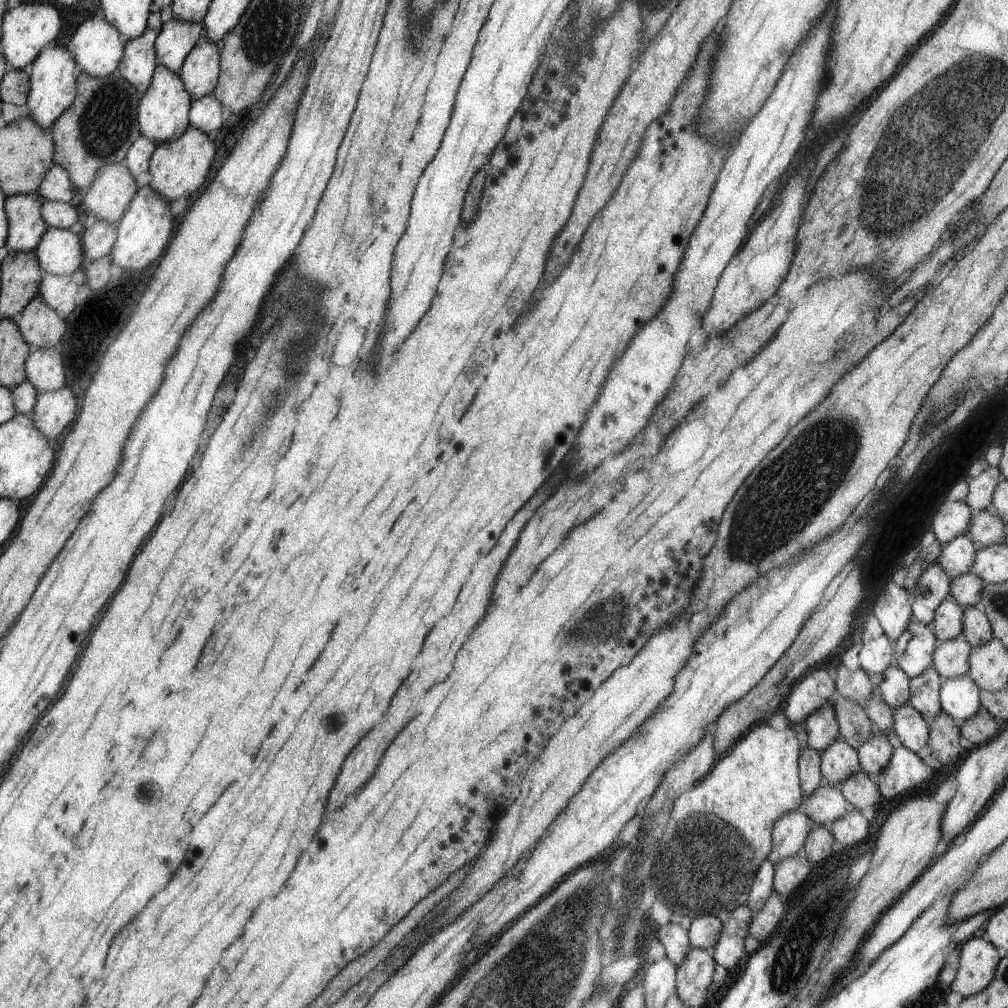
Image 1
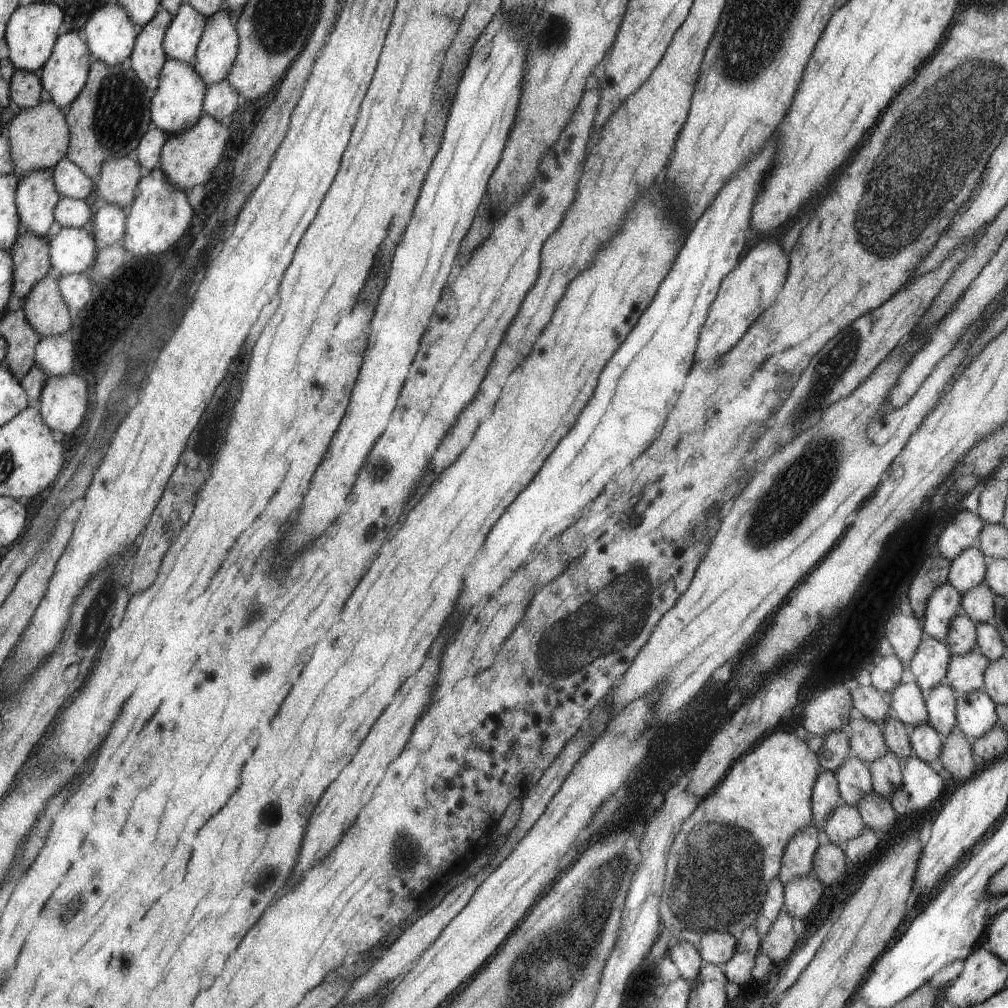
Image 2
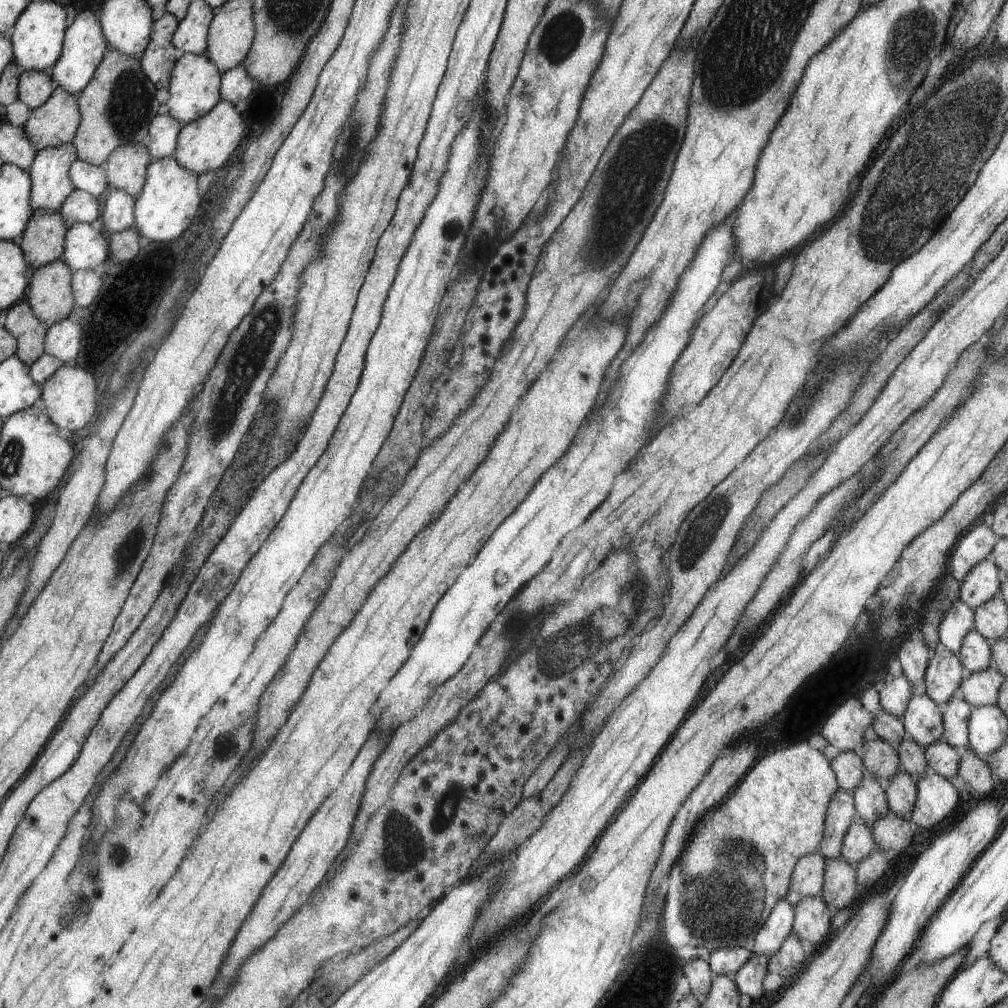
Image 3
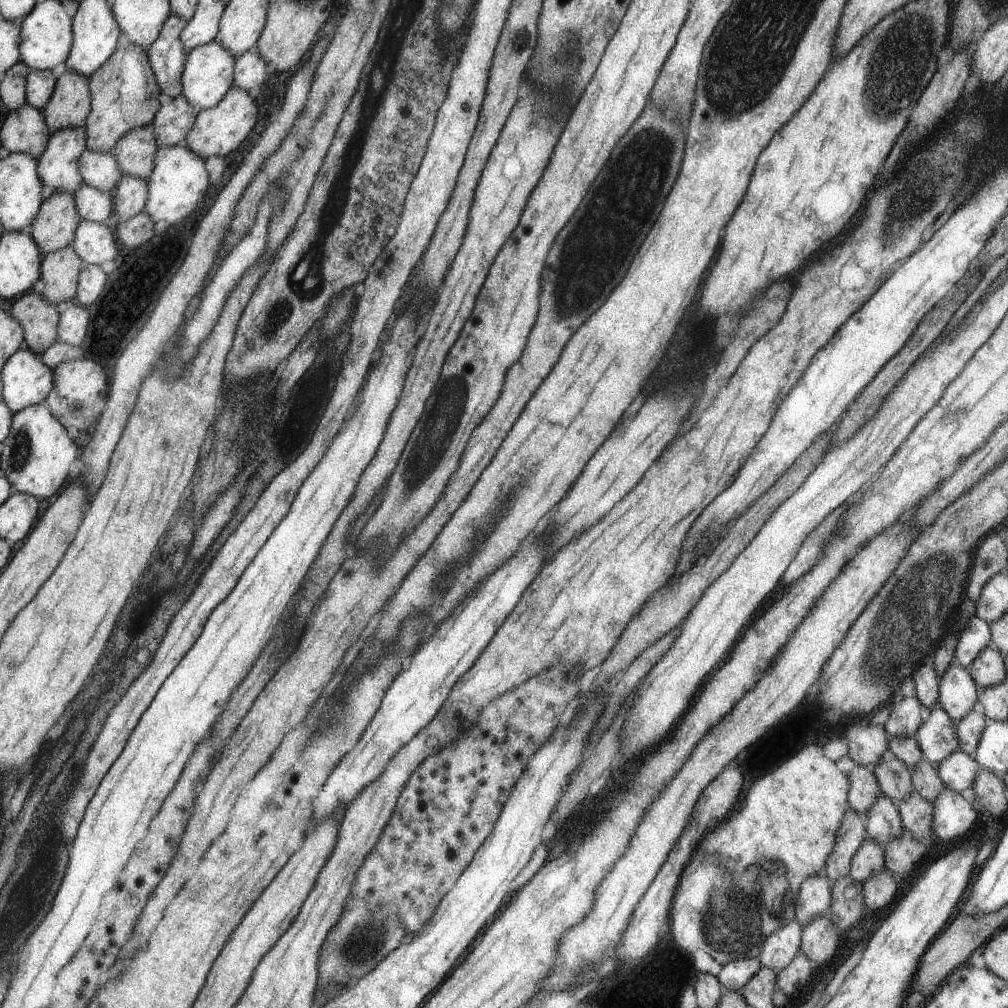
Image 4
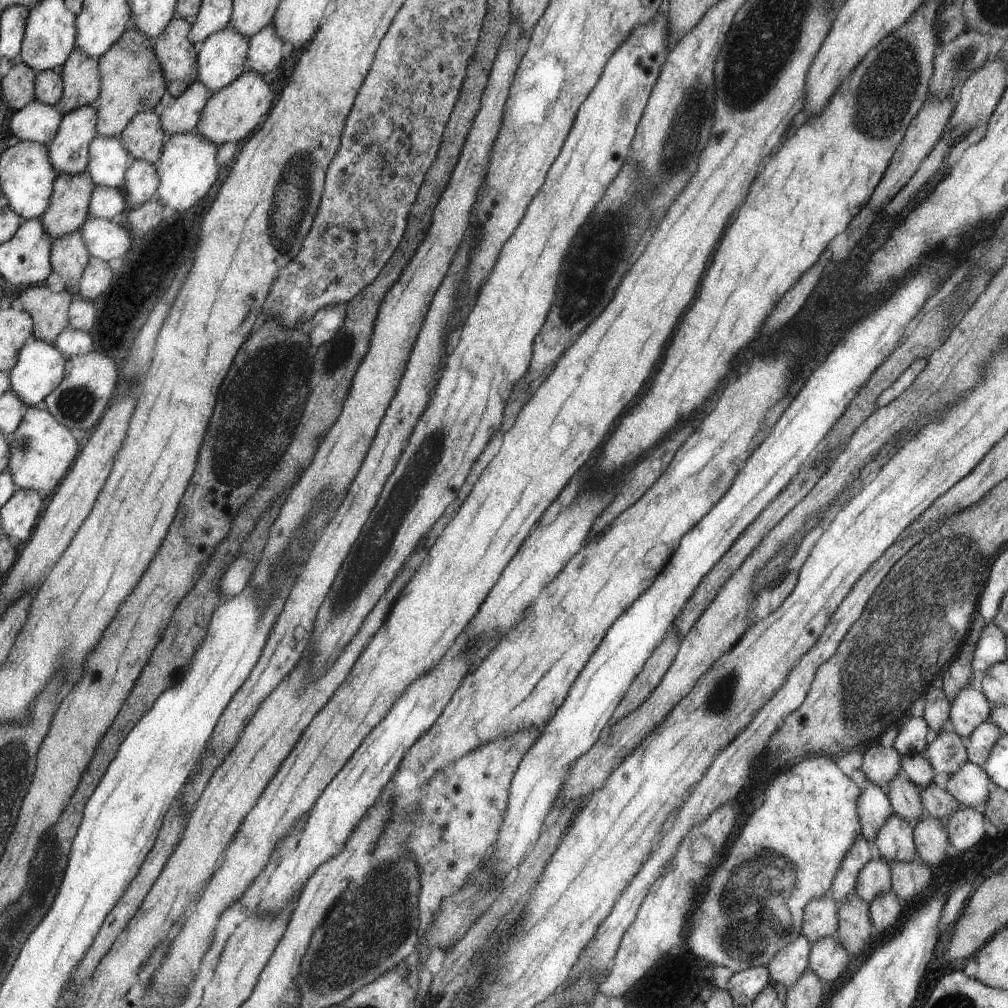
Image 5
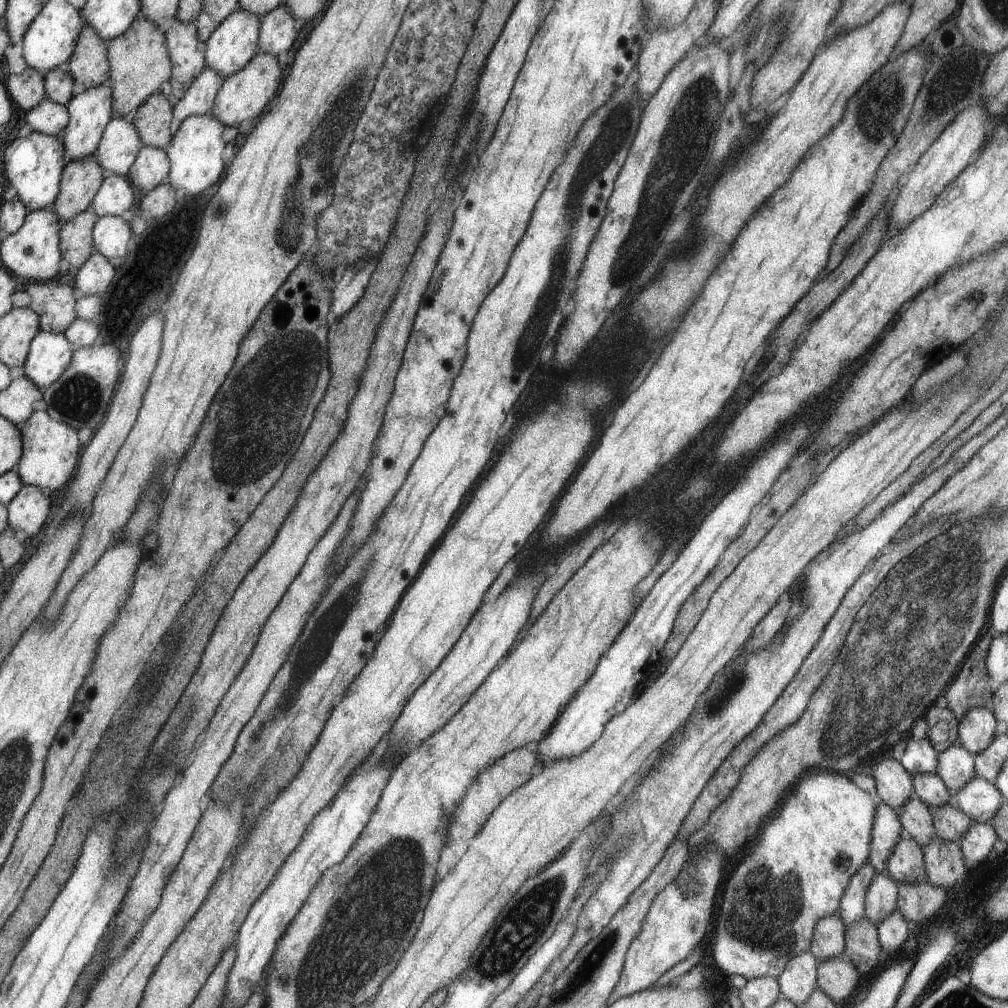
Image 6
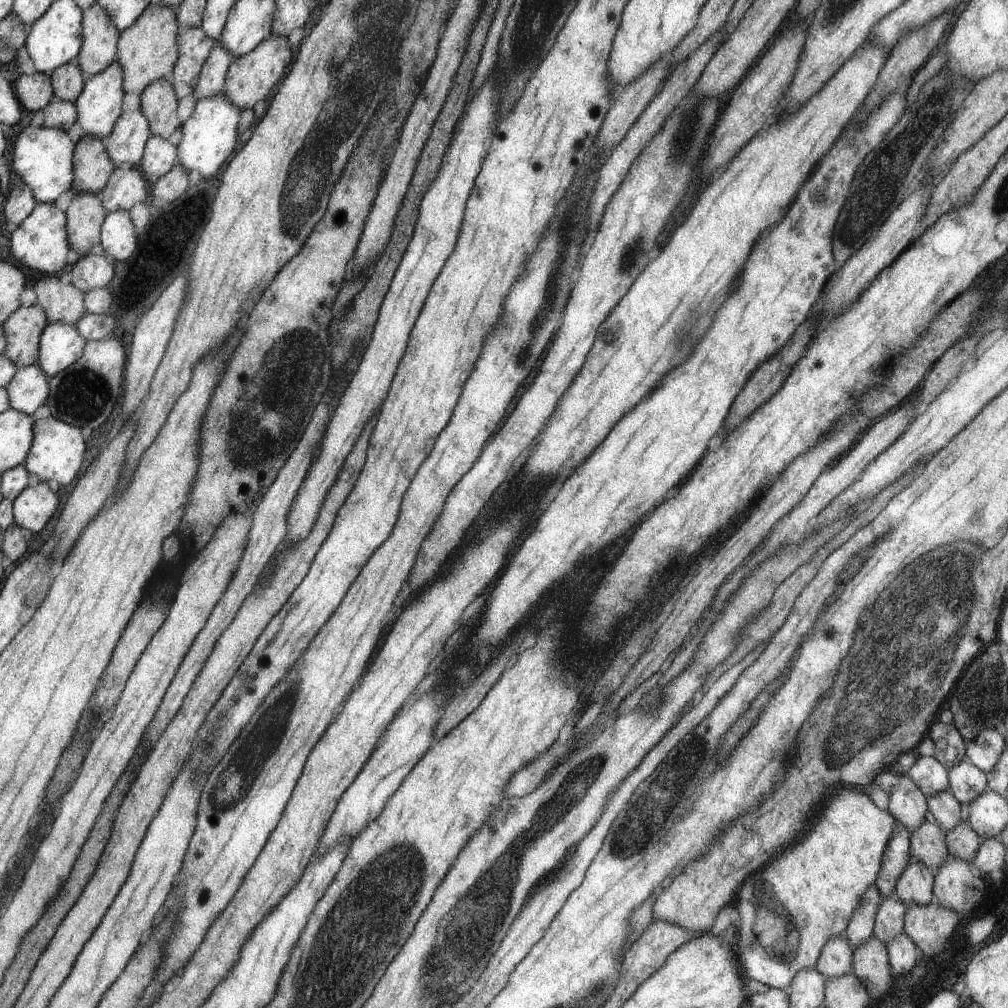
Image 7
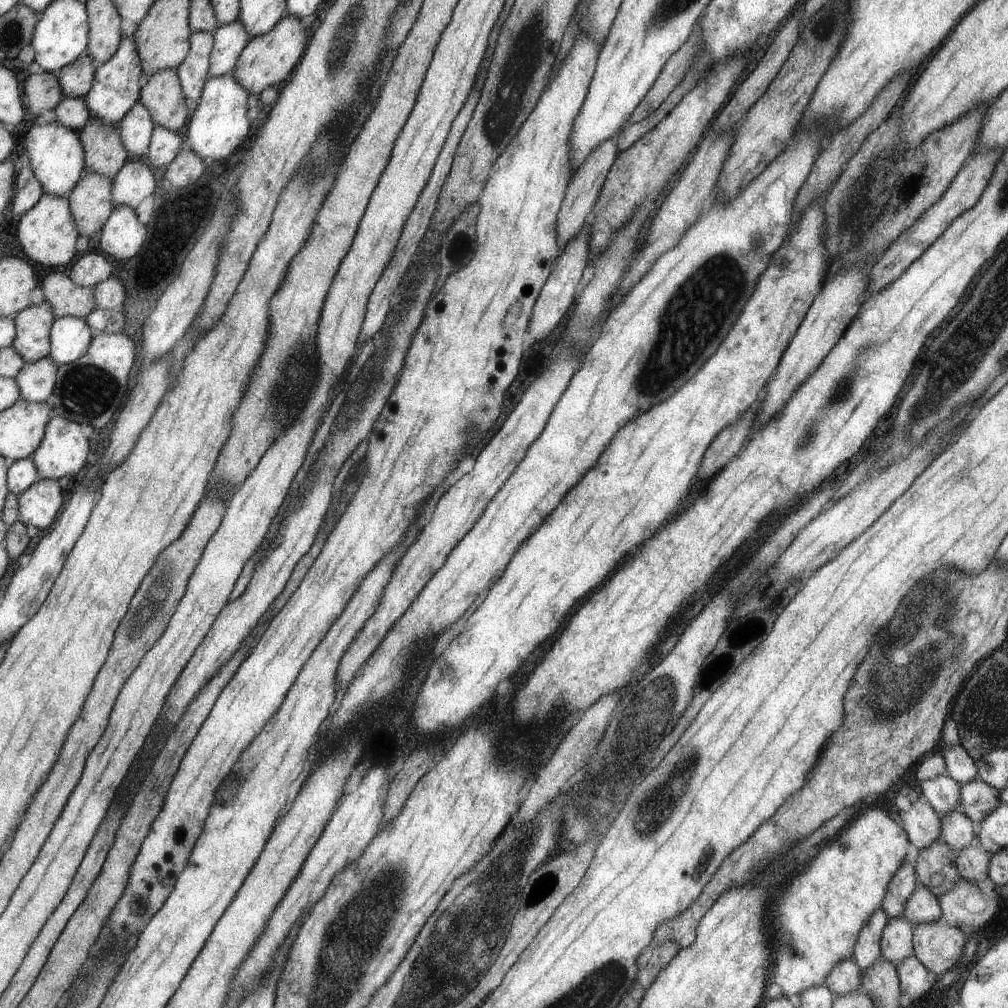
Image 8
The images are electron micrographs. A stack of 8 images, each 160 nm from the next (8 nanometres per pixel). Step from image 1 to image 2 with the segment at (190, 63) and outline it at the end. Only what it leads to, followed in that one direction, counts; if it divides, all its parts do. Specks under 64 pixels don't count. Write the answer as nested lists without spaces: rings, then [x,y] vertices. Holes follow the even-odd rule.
[[[221,8],[207,20],[193,67],[209,86],[227,78],[237,60],[241,38],[237,31],[238,17],[228,9]]]

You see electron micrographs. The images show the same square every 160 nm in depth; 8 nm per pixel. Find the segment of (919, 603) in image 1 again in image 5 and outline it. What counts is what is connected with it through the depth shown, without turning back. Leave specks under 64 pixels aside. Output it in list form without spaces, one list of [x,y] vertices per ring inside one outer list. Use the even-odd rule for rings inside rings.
[[[986,622],[972,656],[972,668],[974,672],[978,672],[978,680],[988,672],[992,664],[1005,661],[1006,635],[994,622]]]

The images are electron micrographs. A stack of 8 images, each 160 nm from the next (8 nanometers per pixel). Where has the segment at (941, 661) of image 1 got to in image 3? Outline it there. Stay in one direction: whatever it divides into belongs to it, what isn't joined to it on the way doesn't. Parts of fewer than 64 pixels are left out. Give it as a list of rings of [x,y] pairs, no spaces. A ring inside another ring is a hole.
[[[988,667],[977,673],[967,675],[960,683],[960,688],[954,693],[954,697],[965,700],[974,708],[997,706],[998,693],[1004,679],[998,669]]]

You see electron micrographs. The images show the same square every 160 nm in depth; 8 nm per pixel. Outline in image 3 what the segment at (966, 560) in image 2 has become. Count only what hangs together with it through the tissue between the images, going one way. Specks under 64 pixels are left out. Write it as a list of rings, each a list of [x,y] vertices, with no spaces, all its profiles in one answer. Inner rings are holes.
[[[988,555],[960,583],[961,601],[974,611],[997,594],[1002,579],[994,556]]]

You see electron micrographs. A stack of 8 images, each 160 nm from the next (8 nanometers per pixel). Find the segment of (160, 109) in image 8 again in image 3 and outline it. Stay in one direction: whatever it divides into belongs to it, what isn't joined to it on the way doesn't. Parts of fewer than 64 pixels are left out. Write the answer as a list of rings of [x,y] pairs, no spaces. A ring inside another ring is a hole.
[[[146,143],[118,147],[104,163],[110,188],[125,190],[137,199],[145,187],[149,164],[153,159]]]

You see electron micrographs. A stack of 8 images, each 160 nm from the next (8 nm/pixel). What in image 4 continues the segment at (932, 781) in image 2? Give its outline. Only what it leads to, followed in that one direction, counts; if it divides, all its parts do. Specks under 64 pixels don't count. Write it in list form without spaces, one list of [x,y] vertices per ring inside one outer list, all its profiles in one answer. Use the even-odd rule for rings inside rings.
[[[945,788],[943,793],[933,803],[932,832],[938,840],[952,842],[956,838],[962,838],[966,832],[970,832],[978,820],[978,811],[971,805],[970,797],[954,792],[951,788]]]

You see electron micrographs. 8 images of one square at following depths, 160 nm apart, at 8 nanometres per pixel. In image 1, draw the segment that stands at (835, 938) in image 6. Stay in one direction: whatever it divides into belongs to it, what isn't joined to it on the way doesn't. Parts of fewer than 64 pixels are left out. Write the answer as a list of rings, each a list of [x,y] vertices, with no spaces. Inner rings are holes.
[[[796,810],[781,816],[773,828],[773,850],[770,851],[769,860],[776,866],[784,859],[802,854],[801,848],[805,846],[806,839],[809,838],[810,831],[815,827],[813,819],[802,810]]]

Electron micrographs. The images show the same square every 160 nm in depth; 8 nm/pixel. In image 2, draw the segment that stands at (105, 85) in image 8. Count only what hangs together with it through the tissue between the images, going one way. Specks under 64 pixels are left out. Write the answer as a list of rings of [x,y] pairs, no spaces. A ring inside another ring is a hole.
[[[53,169],[24,173],[16,198],[22,228],[46,237],[55,220],[54,207],[61,198],[61,194],[56,190]]]

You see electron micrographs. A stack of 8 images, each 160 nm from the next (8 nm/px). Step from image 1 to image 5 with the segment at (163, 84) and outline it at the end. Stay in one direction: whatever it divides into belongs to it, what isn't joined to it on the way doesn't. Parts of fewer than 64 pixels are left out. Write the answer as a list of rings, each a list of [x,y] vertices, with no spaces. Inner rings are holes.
[[[232,26],[211,35],[198,46],[198,79],[210,92],[222,91],[248,71],[249,38]]]

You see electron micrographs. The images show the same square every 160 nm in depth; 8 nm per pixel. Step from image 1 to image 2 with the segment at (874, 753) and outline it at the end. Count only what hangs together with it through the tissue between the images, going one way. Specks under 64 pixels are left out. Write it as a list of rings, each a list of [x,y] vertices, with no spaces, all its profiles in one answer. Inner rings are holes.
[[[892,752],[882,755],[869,764],[873,782],[873,792],[888,799],[901,786],[903,766],[902,761]]]

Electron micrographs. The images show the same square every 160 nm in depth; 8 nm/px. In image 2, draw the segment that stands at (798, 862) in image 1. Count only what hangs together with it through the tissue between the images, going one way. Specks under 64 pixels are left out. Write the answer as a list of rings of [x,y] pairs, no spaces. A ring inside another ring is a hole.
[[[810,874],[808,877],[793,880],[784,886],[784,910],[791,917],[803,920],[806,924],[822,900],[825,889],[823,884]]]

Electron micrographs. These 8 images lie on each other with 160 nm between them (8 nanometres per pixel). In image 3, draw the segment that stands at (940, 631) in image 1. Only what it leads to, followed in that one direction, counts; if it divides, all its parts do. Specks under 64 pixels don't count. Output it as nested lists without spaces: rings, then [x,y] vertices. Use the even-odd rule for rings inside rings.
[[[976,629],[965,635],[956,655],[961,658],[968,675],[990,667],[991,645]]]

